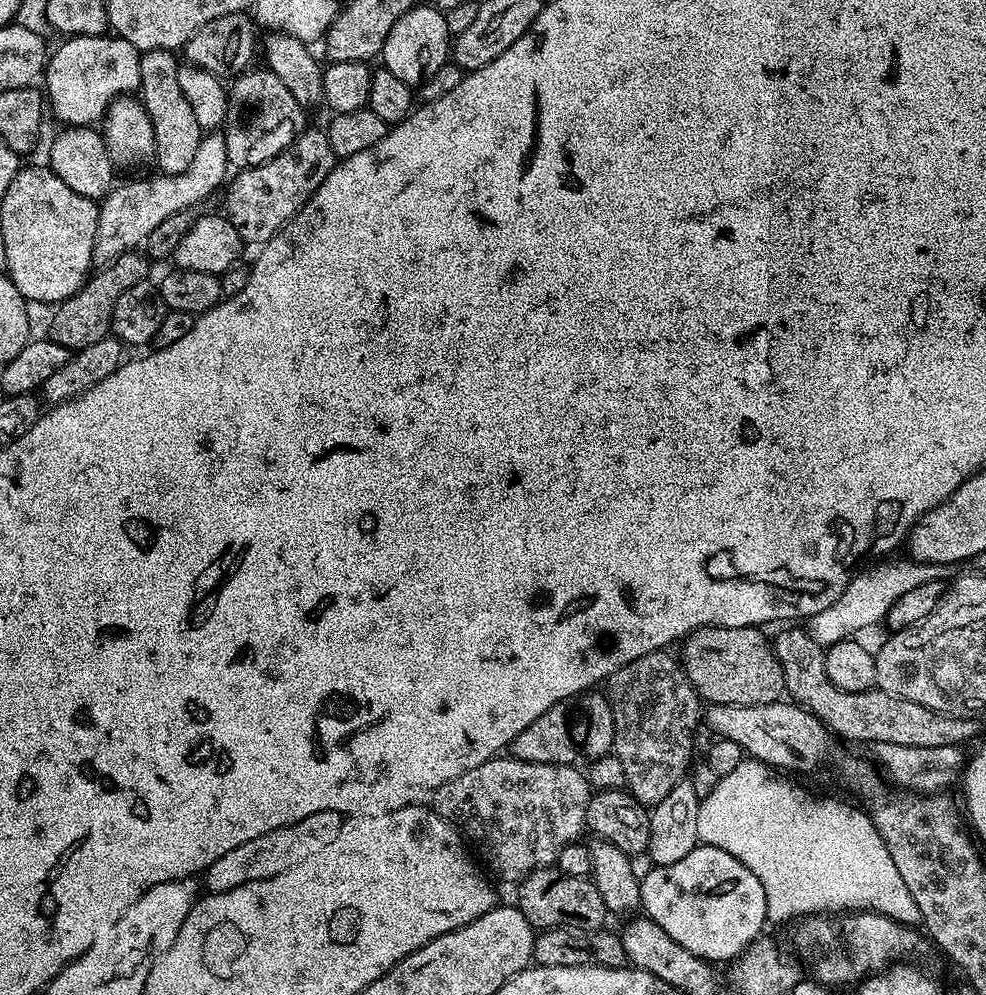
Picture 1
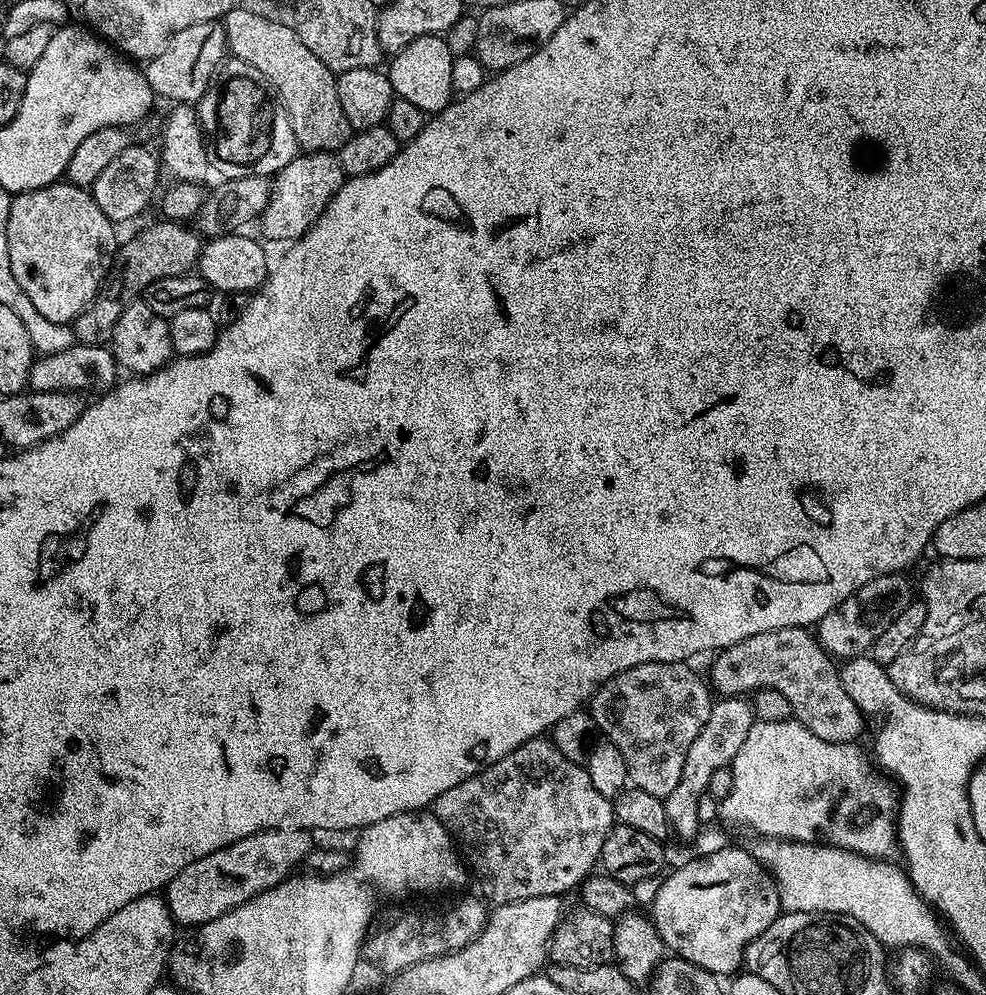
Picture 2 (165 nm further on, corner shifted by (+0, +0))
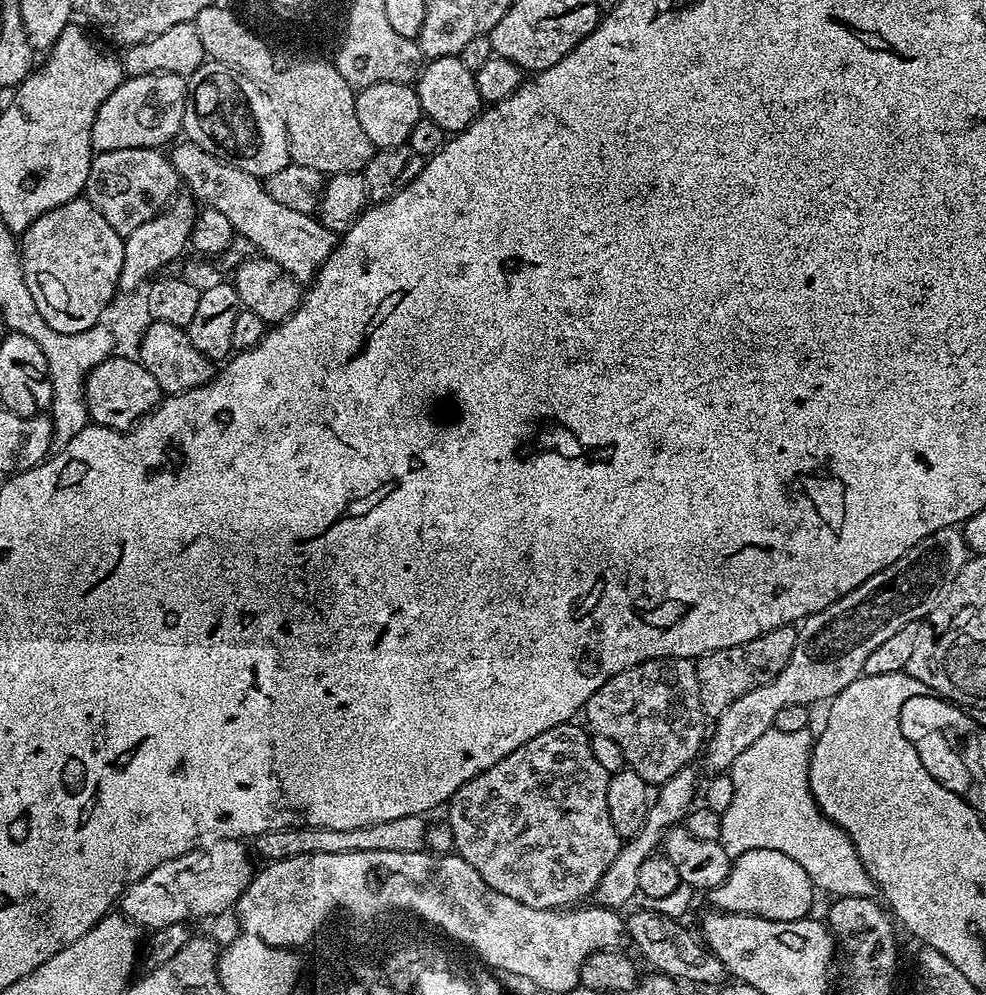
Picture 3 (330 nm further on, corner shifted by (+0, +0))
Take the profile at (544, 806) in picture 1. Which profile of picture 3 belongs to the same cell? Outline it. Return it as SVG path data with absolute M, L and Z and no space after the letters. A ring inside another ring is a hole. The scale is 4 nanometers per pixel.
M576 722L554 726L506 754L506 758L452 795L446 808L446 823L452 832L453 849L498 894L506 894L514 902L557 910L575 905L595 891L622 847L622 838L614 830L614 822L610 822L610 806L606 806L609 775L602 762L594 758L587 731L584 733Z

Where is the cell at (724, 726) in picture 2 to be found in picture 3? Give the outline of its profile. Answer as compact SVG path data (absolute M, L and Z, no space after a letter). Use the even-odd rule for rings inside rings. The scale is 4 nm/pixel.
M959 527L943 528L930 534L922 543L915 544L900 560L878 574L866 578L862 586L850 590L830 606L813 616L807 616L799 625L794 654L786 666L769 684L760 684L742 694L722 714L715 717L710 735L702 749L702 761L709 773L724 774L742 754L742 750L758 742L762 734L776 722L778 710L795 704L815 706L819 700L831 701L850 682L860 679L866 658L886 638L915 620L923 621L940 604L944 591L951 588L960 567L970 559L970 549Z

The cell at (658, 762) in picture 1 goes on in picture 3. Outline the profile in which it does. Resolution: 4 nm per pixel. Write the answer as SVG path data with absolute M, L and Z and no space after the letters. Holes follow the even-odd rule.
M675 658L669 660L644 660L640 664L630 666L626 670L622 670L618 674L614 674L605 684L598 686L598 690L594 690L594 694L590 694L586 705L586 713L588 712L588 720L593 725L595 731L606 734L606 738L614 738L614 742L618 742L618 746L624 755L624 763L629 768L633 768L640 777L645 780L649 786L659 786L664 784L670 778L674 778L674 774L678 774L684 768L689 767L693 763L692 759L701 755L702 749L706 743L706 717L702 710L702 702L698 694L698 674L696 666L692 660L677 660Z

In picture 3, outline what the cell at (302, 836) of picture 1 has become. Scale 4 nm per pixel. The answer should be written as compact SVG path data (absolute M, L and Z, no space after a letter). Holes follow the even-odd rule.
M239 839L213 840L178 858L162 862L150 870L150 874L125 888L118 901L119 911L148 930L216 916L227 908L229 911L254 875L253 857L249 849L240 844L243 843Z

